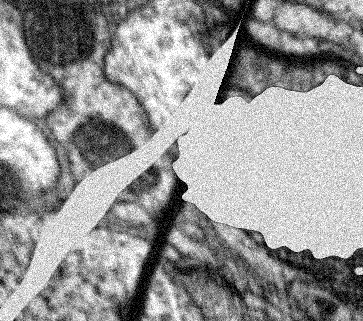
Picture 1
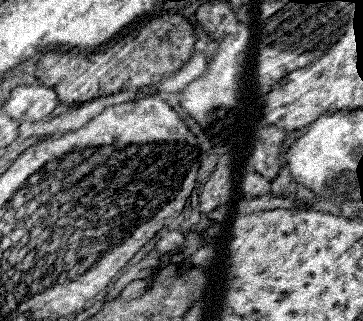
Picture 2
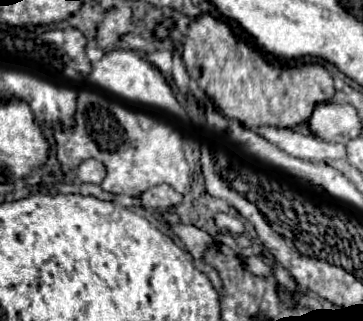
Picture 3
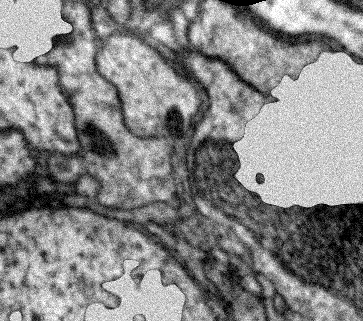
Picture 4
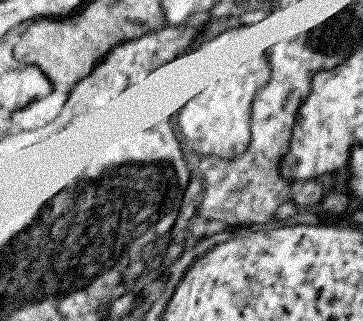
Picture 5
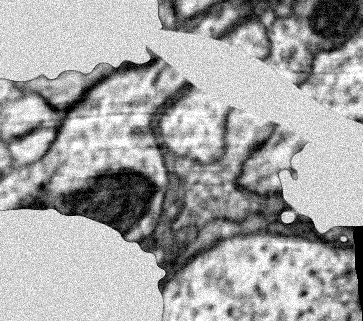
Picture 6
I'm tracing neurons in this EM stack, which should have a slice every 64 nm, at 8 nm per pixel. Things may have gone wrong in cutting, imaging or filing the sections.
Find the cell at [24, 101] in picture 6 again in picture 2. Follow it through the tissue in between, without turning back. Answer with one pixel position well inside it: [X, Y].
[34, 103]

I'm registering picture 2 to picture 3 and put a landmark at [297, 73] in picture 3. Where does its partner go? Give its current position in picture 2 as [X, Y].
[75, 55]

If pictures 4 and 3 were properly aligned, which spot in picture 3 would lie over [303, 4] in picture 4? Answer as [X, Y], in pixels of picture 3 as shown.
[298, 18]

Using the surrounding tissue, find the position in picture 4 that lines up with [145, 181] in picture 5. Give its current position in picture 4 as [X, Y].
[225, 168]

